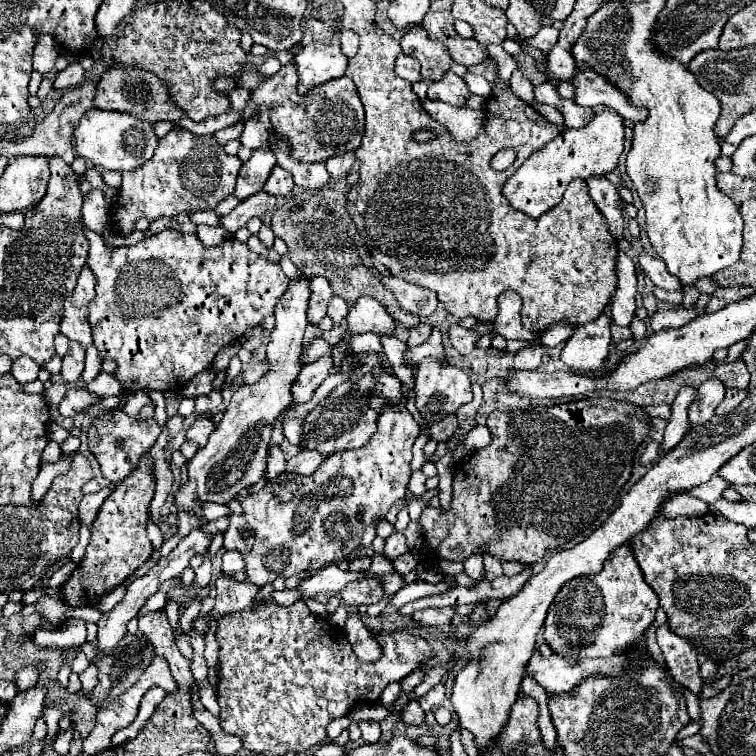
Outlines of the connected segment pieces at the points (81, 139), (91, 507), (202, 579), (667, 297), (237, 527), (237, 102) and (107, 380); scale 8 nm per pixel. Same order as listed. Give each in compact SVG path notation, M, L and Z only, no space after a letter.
M91 108L83 114L83 118L79 120L79 126L75 128L77 154L105 170L117 170L117 172L135 170L137 166L141 166L145 160L153 156L157 142L159 140L149 122L137 120L135 116L125 112L109 112L109 110Z
M115 486L101 488L101 490L95 492L95 494L85 494L85 496L83 496L83 500L81 500L81 504L79 504L79 518L81 518L83 524L89 524L89 526L91 526L91 522L93 522L95 516L97 516L99 506L111 496L111 490L113 490L113 488L115 488Z
M207 550L207 554L203 554L203 564L199 568L195 568L193 586L205 588L205 586L209 586L209 580L211 580L211 560L209 560L209 550Z
M655 288L653 294L655 294L659 300L669 302L669 304L673 304L673 306L681 306L681 304L683 304L683 290L677 290L677 292L665 292L665 290L661 290L661 288Z
M229 516L229 528L225 530L225 544L227 550L241 550L247 554L253 546L253 530L245 522L243 516Z
M235 88L231 94L231 112L243 112L249 100L249 90L243 88Z
M99 372L99 376L87 386L87 390L97 398L105 398L105 396L117 396L123 390L123 386L113 378L113 374Z

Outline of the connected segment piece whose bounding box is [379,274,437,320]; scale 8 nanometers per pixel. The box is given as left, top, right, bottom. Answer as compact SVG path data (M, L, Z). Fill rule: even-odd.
M379 274L379 278L385 284L385 288L395 296L399 306L403 306L403 310L417 314L421 320L425 320L433 314L433 310L437 306L437 294L435 292L421 288L421 286L407 284L395 276Z

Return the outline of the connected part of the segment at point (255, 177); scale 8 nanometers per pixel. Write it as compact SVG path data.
M269 148L255 150L253 156L239 170L239 178L237 178L233 196L239 200L245 200L251 194L263 190L263 184L269 178L273 166L275 166L275 156Z

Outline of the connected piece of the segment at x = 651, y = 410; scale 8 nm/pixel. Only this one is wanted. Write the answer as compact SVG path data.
M667 404L659 406L648 406L643 411L652 417L659 417L663 420L669 420L671 417L671 406Z

